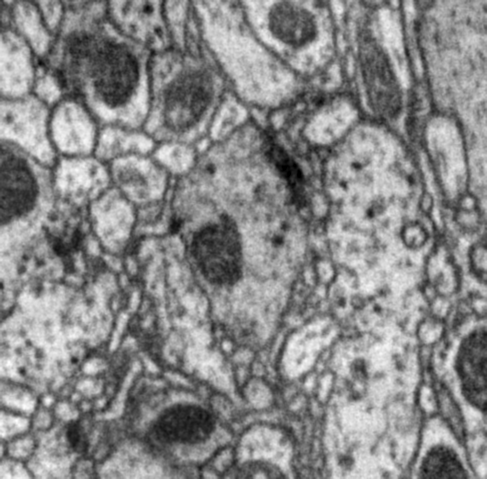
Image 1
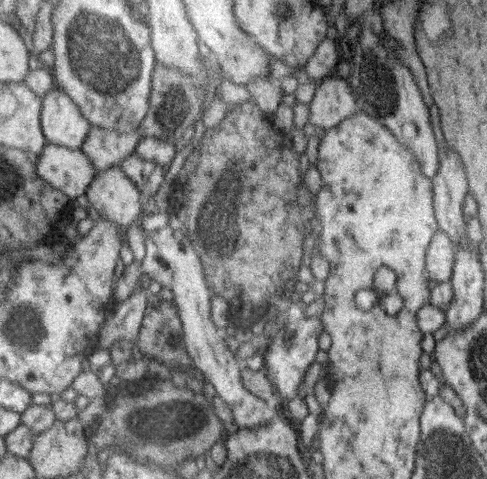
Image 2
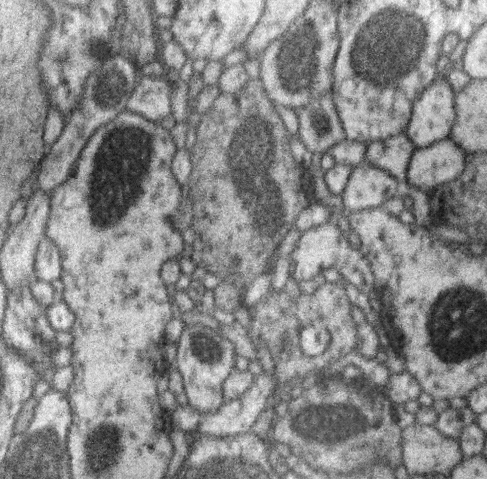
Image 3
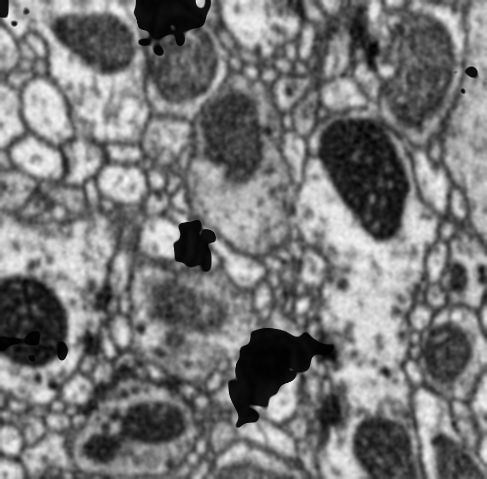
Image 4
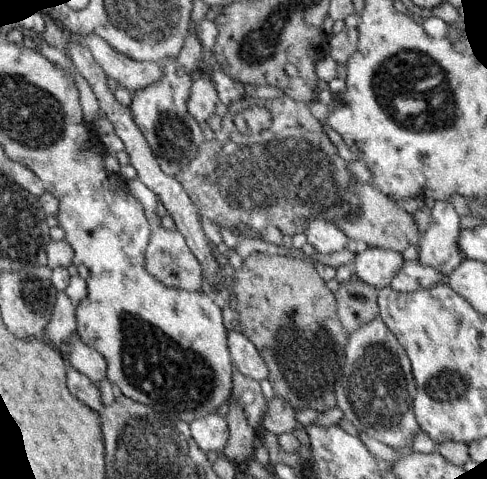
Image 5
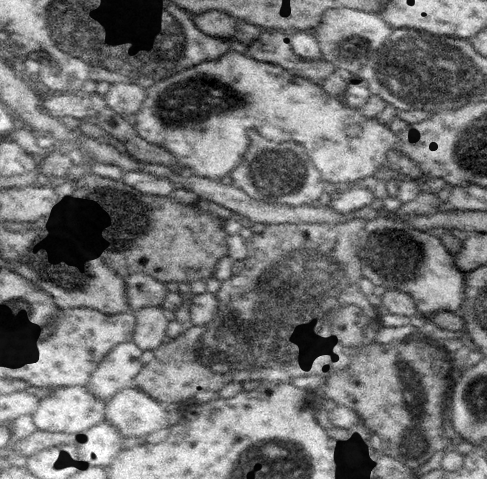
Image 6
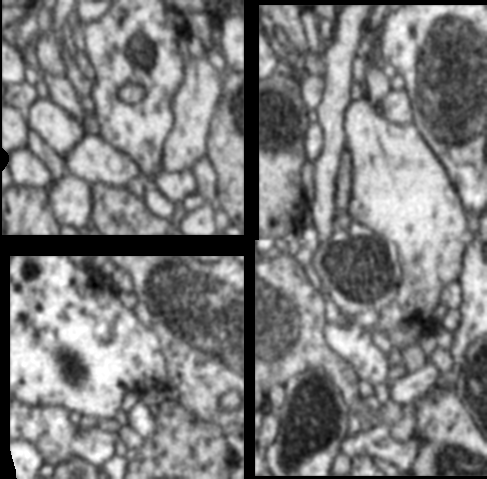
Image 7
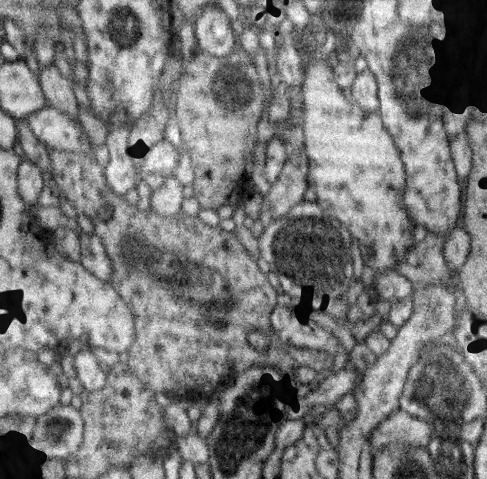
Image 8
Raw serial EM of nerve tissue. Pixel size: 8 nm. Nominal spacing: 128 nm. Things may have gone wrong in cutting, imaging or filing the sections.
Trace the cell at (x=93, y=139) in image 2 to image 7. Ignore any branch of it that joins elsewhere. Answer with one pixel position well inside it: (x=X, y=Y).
(x=72, y=197)

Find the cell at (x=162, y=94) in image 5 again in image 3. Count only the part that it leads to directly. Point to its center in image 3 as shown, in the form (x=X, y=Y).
(x=204, y=358)

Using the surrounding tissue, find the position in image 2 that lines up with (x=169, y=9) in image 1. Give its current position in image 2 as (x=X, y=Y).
(x=165, y=1)

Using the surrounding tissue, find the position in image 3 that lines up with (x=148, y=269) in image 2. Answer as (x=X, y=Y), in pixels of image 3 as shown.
(x=338, y=269)

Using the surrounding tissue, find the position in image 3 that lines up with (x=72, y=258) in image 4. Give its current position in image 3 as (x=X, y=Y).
(x=414, y=258)

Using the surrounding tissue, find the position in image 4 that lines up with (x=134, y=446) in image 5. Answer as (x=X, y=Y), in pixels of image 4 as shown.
(x=427, y=111)

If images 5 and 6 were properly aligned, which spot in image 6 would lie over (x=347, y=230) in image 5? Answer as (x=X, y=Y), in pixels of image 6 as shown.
(x=203, y=332)

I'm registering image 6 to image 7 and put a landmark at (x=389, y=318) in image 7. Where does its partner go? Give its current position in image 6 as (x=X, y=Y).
(x=334, y=161)

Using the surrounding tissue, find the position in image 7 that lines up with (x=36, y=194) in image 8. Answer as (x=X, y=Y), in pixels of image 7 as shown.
(x=68, y=222)

